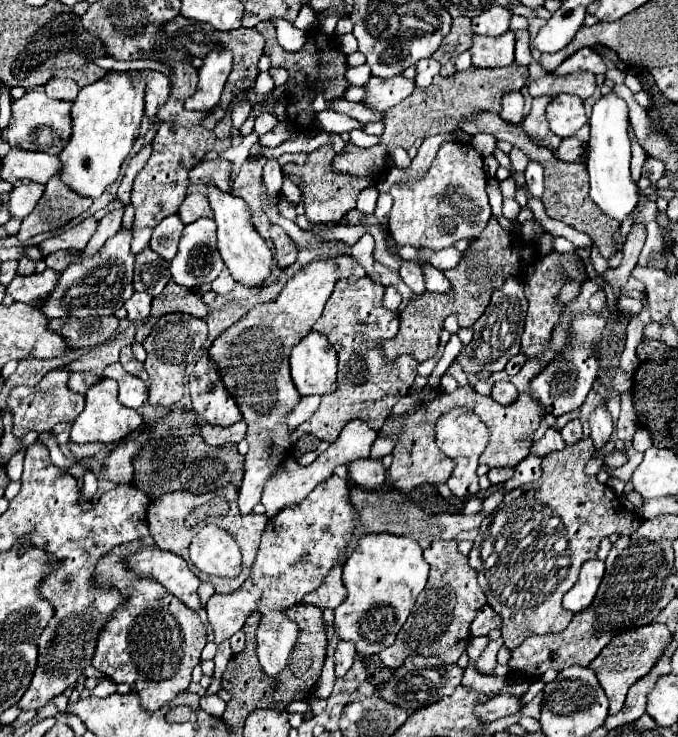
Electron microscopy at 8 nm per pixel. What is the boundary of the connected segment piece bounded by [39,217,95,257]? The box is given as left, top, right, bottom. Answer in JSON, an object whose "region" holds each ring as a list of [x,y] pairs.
{"region":[[[93,217],[81,221],[79,225],[71,227],[71,229],[65,229],[63,233],[51,237],[51,239],[45,239],[43,243],[39,243],[39,251],[41,251],[41,257],[47,257],[59,249],[71,249],[71,251],[83,251],[87,241],[91,239],[93,235],[93,229],[95,229],[95,223],[93,223]]]}

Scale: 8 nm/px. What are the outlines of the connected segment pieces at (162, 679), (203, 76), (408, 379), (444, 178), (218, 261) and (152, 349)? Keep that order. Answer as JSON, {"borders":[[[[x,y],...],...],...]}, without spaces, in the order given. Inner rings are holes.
{"borders":[[[[131,573],[131,601],[119,605],[97,639],[91,665],[115,683],[129,683],[147,711],[157,711],[177,693],[187,691],[191,671],[207,645],[207,629],[199,615],[167,593],[153,577]]],[[[229,49],[211,51],[199,69],[197,93],[185,101],[185,107],[191,111],[211,111],[221,97],[223,85],[233,69],[233,55]]],[[[369,277],[353,283],[343,279],[337,281],[331,297],[325,303],[323,315],[313,327],[329,337],[339,355],[337,389],[335,393],[323,397],[319,411],[307,423],[295,429],[293,441],[305,433],[313,433],[321,441],[333,443],[341,429],[355,417],[365,421],[373,431],[379,431],[399,397],[405,397],[413,387],[419,363],[411,355],[401,355],[395,361],[381,355],[381,339],[393,339],[399,329],[399,311],[389,311],[383,307],[383,293],[385,287],[373,283]]],[[[445,141],[421,181],[391,187],[389,193],[395,199],[389,221],[391,237],[399,245],[429,247],[435,251],[451,247],[459,239],[475,239],[491,219],[485,187],[487,175],[483,171],[483,157],[473,149],[473,145]],[[467,217],[471,221],[467,221]]],[[[197,219],[195,223],[185,225],[183,237],[179,241],[179,251],[169,265],[173,281],[185,289],[195,289],[203,283],[211,283],[213,279],[217,279],[217,275],[221,273],[223,267],[225,267],[225,263],[223,263],[219,249],[217,249],[215,221],[213,219]]],[[[171,313],[159,319],[159,323],[151,329],[149,337],[143,341],[143,347],[147,351],[145,371],[149,375],[149,405],[169,407],[183,397],[185,369],[197,357],[199,349],[205,343],[205,337],[207,325],[203,319],[185,313]]]]}

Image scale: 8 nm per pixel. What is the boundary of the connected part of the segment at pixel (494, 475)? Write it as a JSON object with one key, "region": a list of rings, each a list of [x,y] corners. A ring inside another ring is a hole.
{"region":[[[497,467],[497,469],[491,469],[489,471],[489,481],[491,485],[503,485],[507,479],[513,477],[513,467]]]}

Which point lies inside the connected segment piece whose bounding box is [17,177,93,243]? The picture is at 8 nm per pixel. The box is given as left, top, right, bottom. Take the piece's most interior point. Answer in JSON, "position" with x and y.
{"position":[58,206]}

